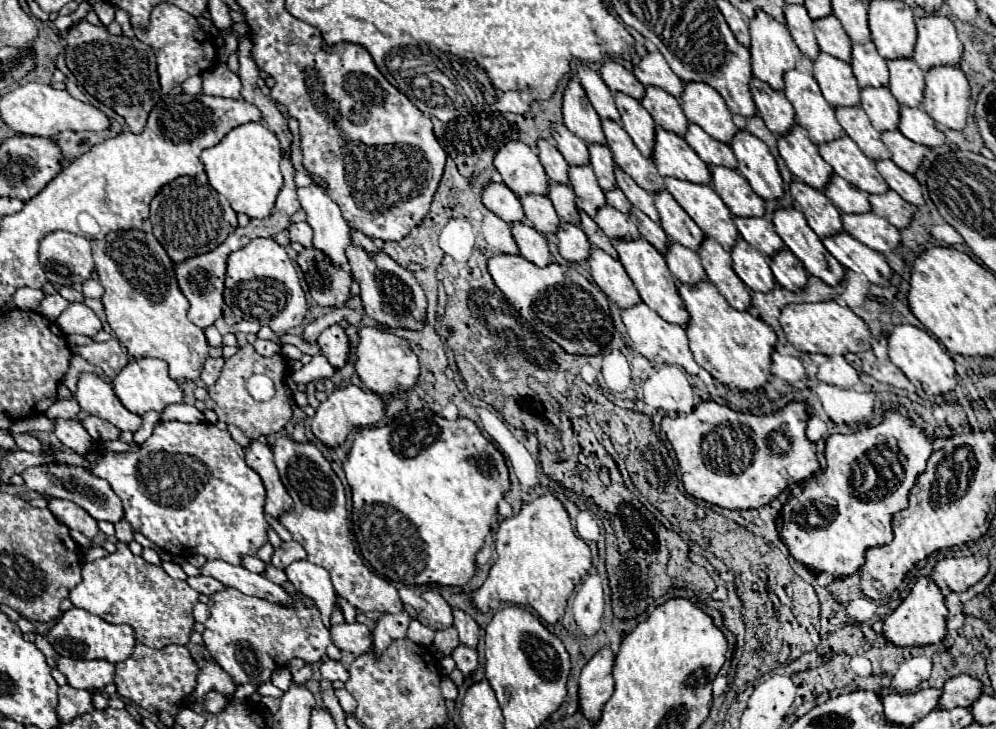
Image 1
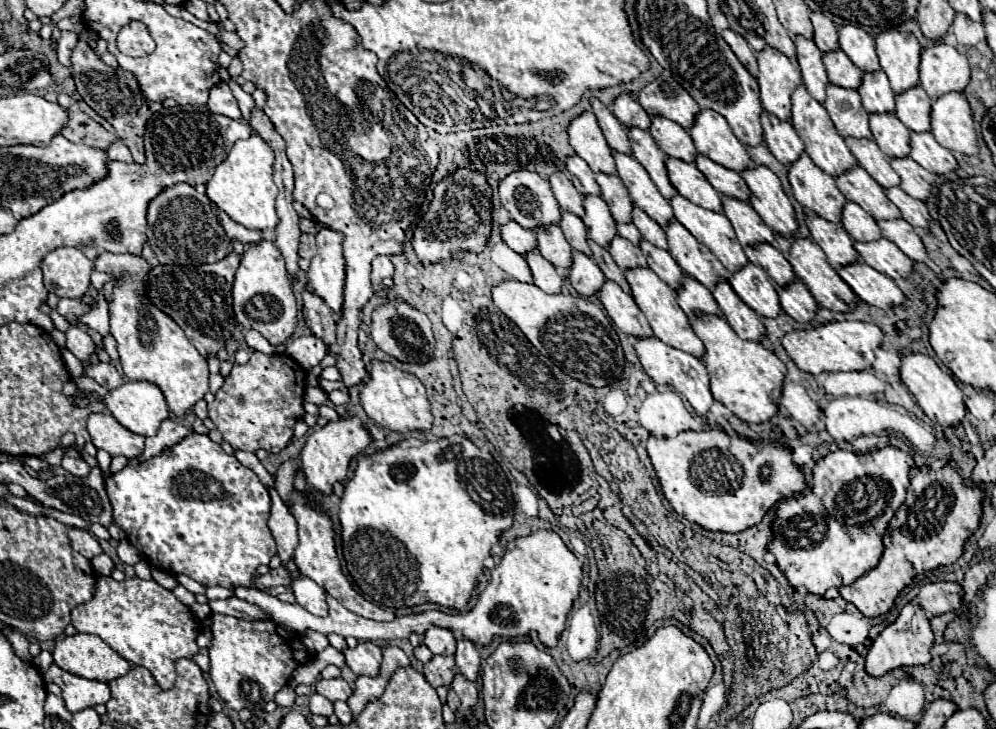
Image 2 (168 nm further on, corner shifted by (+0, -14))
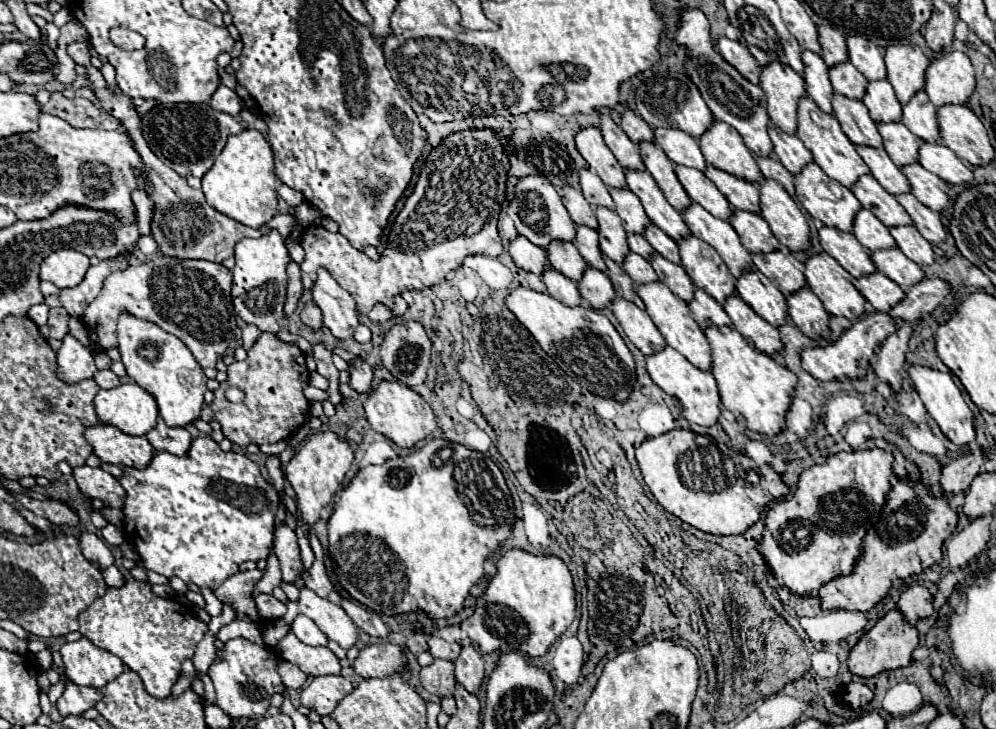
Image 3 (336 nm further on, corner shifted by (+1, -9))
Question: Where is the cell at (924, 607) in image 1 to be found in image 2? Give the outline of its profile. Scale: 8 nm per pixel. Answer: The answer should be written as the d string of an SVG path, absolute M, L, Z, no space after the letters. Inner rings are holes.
M910 601L908 605L902 607L898 619L888 625L872 643L872 647L868 649L866 655L866 673L872 677L882 677L886 671L892 671L896 667L904 667L904 665L926 665L932 655L930 655L930 647L934 643L934 635L930 629L930 619L926 615L926 611L916 603Z

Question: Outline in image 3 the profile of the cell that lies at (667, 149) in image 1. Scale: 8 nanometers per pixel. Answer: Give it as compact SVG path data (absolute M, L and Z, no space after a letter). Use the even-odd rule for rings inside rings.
M675 164L675 174L693 202L701 204L707 212L711 212L717 218L723 218L723 220L731 218L733 210L727 198L717 190L717 186L701 170Z

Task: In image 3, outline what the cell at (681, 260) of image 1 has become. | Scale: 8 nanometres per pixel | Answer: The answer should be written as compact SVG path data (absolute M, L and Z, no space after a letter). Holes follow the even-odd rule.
M695 288L693 300L689 300L687 306L689 306L691 318L701 328L707 328L707 326L731 326L731 318L723 310L723 306L701 288Z

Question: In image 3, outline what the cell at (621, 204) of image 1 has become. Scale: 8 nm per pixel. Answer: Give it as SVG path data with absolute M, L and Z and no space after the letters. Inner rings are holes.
M629 232L629 234L627 234L627 242L629 242L629 248L631 248L633 252L641 254L643 258L649 258L649 254L653 252L651 244L649 244L641 234L633 234L633 232Z

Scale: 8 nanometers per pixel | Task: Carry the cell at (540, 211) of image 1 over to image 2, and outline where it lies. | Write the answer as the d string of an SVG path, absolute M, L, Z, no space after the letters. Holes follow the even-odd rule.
M550 225L538 231L538 251L556 267L570 269L572 263L572 247L566 241L562 229L558 225Z

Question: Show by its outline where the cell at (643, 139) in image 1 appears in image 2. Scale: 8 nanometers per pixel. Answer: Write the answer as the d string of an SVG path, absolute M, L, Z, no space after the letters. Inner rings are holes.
M632 127L632 129L628 129L628 135L630 135L630 145L632 145L634 157L648 171L648 175L656 183L658 191L662 193L662 197L670 201L674 195L678 195L678 191L674 191L674 187L670 187L670 179L666 179L666 165L664 165L666 155L660 151L660 147L656 145L656 141L652 139L652 135L648 131Z

